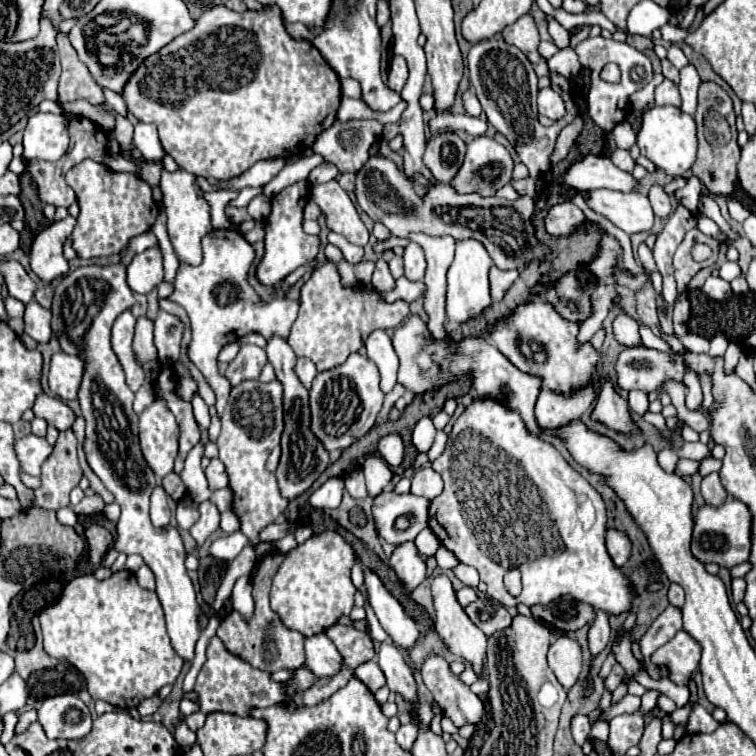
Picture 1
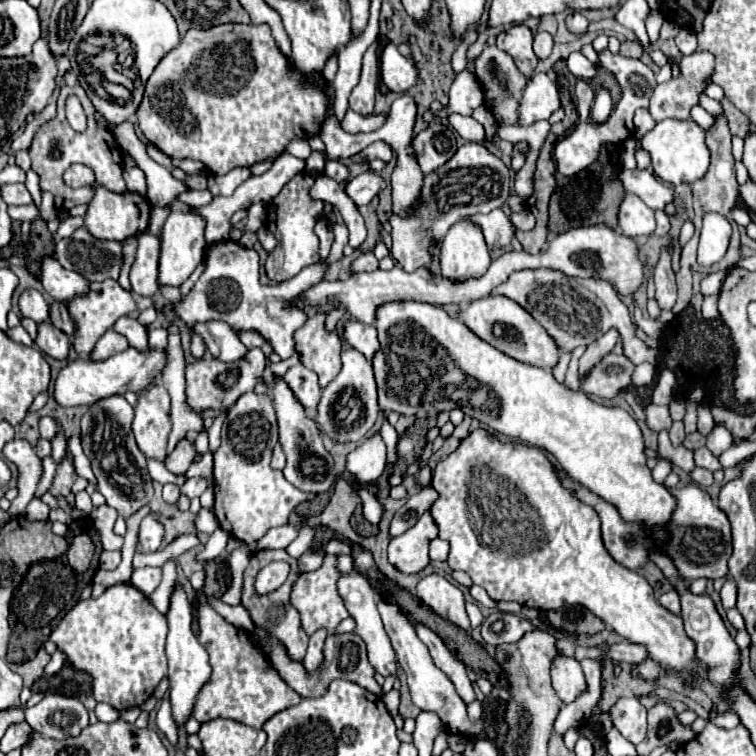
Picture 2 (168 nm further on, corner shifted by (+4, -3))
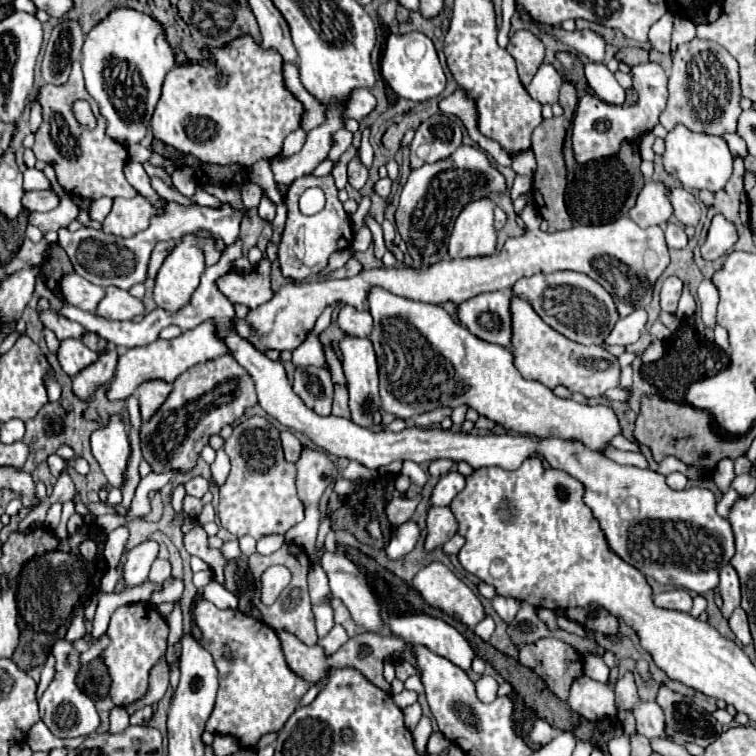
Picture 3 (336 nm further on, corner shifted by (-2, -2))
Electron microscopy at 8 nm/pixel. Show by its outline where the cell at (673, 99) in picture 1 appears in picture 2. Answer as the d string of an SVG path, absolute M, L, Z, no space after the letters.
M695 52L689 56L681 56L679 60L679 74L673 76L669 82L663 82L655 88L651 96L651 106L649 112L651 116L659 122L665 118L675 118L675 120L689 120L691 118L691 108L699 104L699 96L705 92L707 84L711 82L715 66L715 56L711 52Z

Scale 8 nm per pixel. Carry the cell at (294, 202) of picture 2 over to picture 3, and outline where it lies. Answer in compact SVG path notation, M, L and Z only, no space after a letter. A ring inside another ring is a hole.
M331 175L301 177L301 181L295 181L289 187L289 191L285 193L285 205L287 205L287 221L285 221L285 231L283 231L281 243L279 243L279 265L281 265L283 277L287 277L291 281L303 281L307 277L313 277L327 265L327 259L331 253L351 247L351 241L353 241L351 221L349 221L347 213L343 211L341 201L337 199L337 187L333 185ZM309 187L321 187L327 197L325 209L315 215L303 215L297 207L301 193Z

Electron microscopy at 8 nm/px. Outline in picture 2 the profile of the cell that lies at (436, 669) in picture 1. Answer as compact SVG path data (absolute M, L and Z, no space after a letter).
M415 624L415 632L417 632L419 640L429 648L429 654L431 654L433 662L451 678L459 696L465 700L465 704L475 700L473 684L467 676L467 666L447 648L447 644L431 628L427 628L423 624Z

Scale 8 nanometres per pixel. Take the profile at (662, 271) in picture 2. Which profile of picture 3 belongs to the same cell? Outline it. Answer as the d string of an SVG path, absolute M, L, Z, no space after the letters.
M675 275L667 277L663 287L661 287L661 309L667 313L675 313L677 311L677 301L681 297L681 289L683 289L683 281Z

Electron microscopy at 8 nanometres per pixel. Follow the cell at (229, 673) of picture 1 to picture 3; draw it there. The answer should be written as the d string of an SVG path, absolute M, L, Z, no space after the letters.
M205 599L195 605L195 621L203 631L201 645L213 655L219 669L217 703L205 729L209 733L235 735L247 749L263 733L281 731L289 715L299 707L309 683L287 667L277 633L269 625L243 615L239 609L223 611Z

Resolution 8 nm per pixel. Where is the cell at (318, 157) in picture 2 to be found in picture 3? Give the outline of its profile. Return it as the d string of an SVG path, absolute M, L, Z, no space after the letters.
M339 129L339 131L335 131L333 133L333 145L331 145L331 151L329 151L329 159L333 159L333 161L337 161L349 147L351 147L351 131L349 129Z

